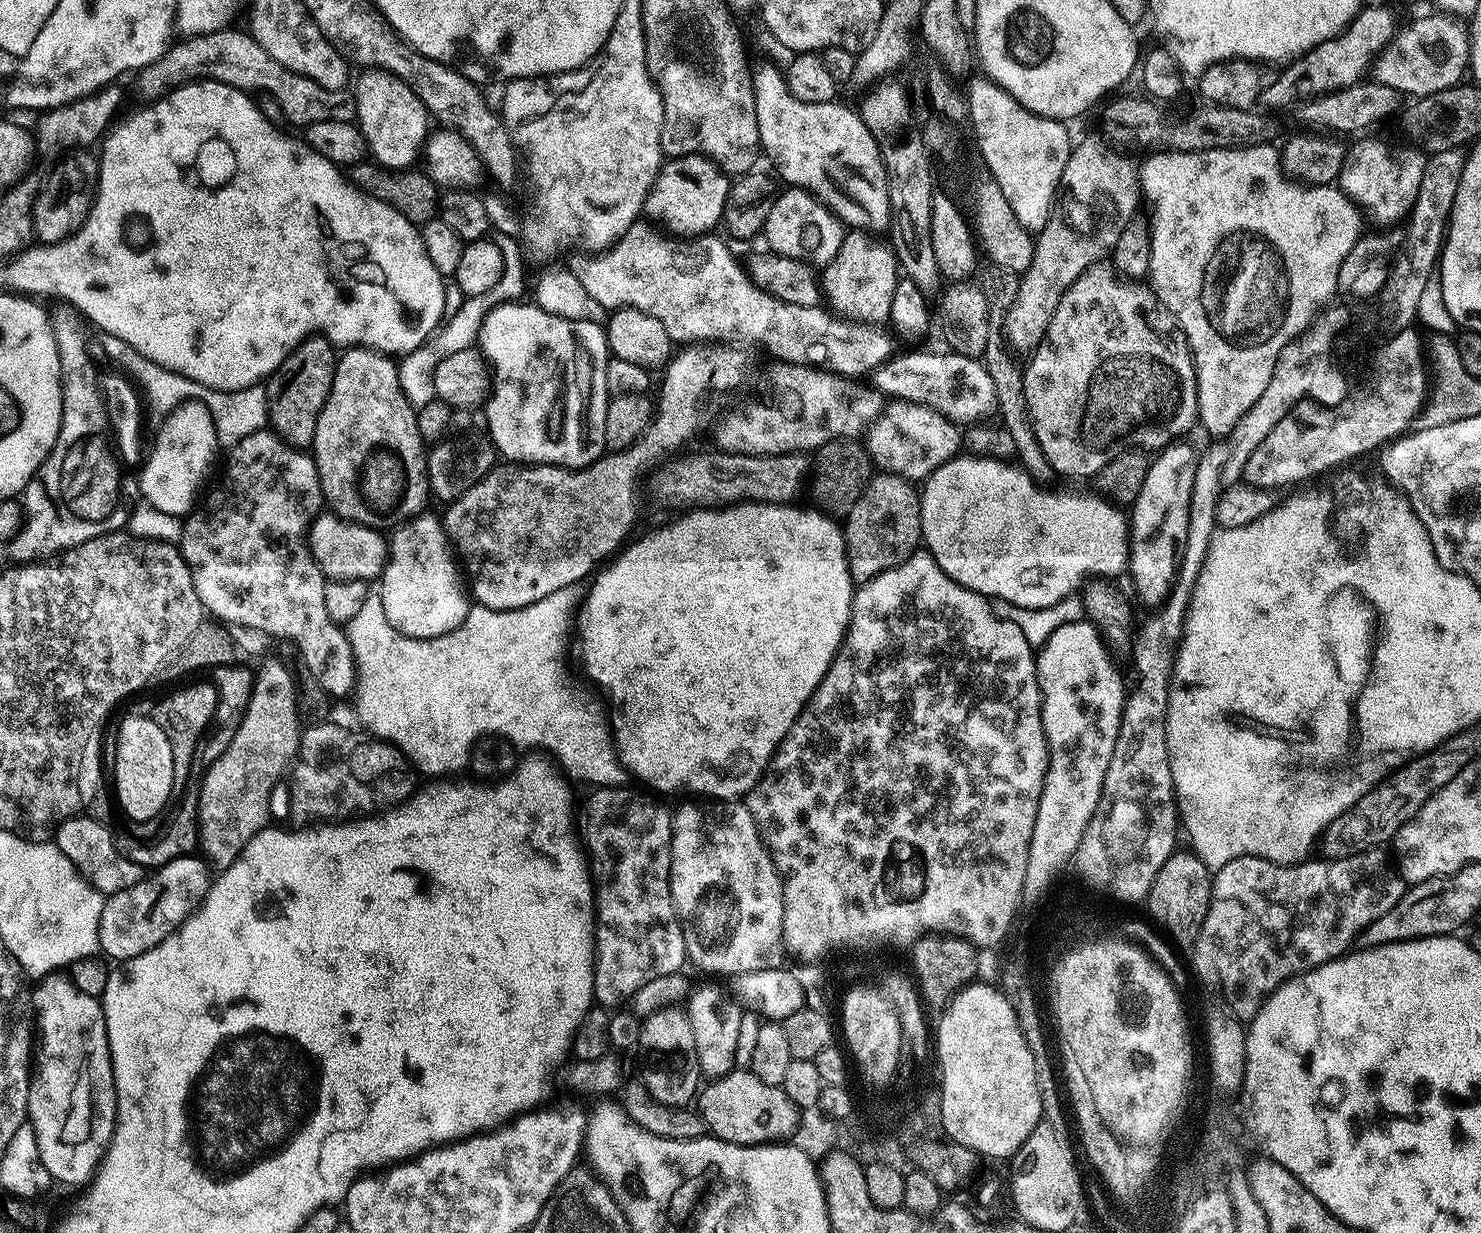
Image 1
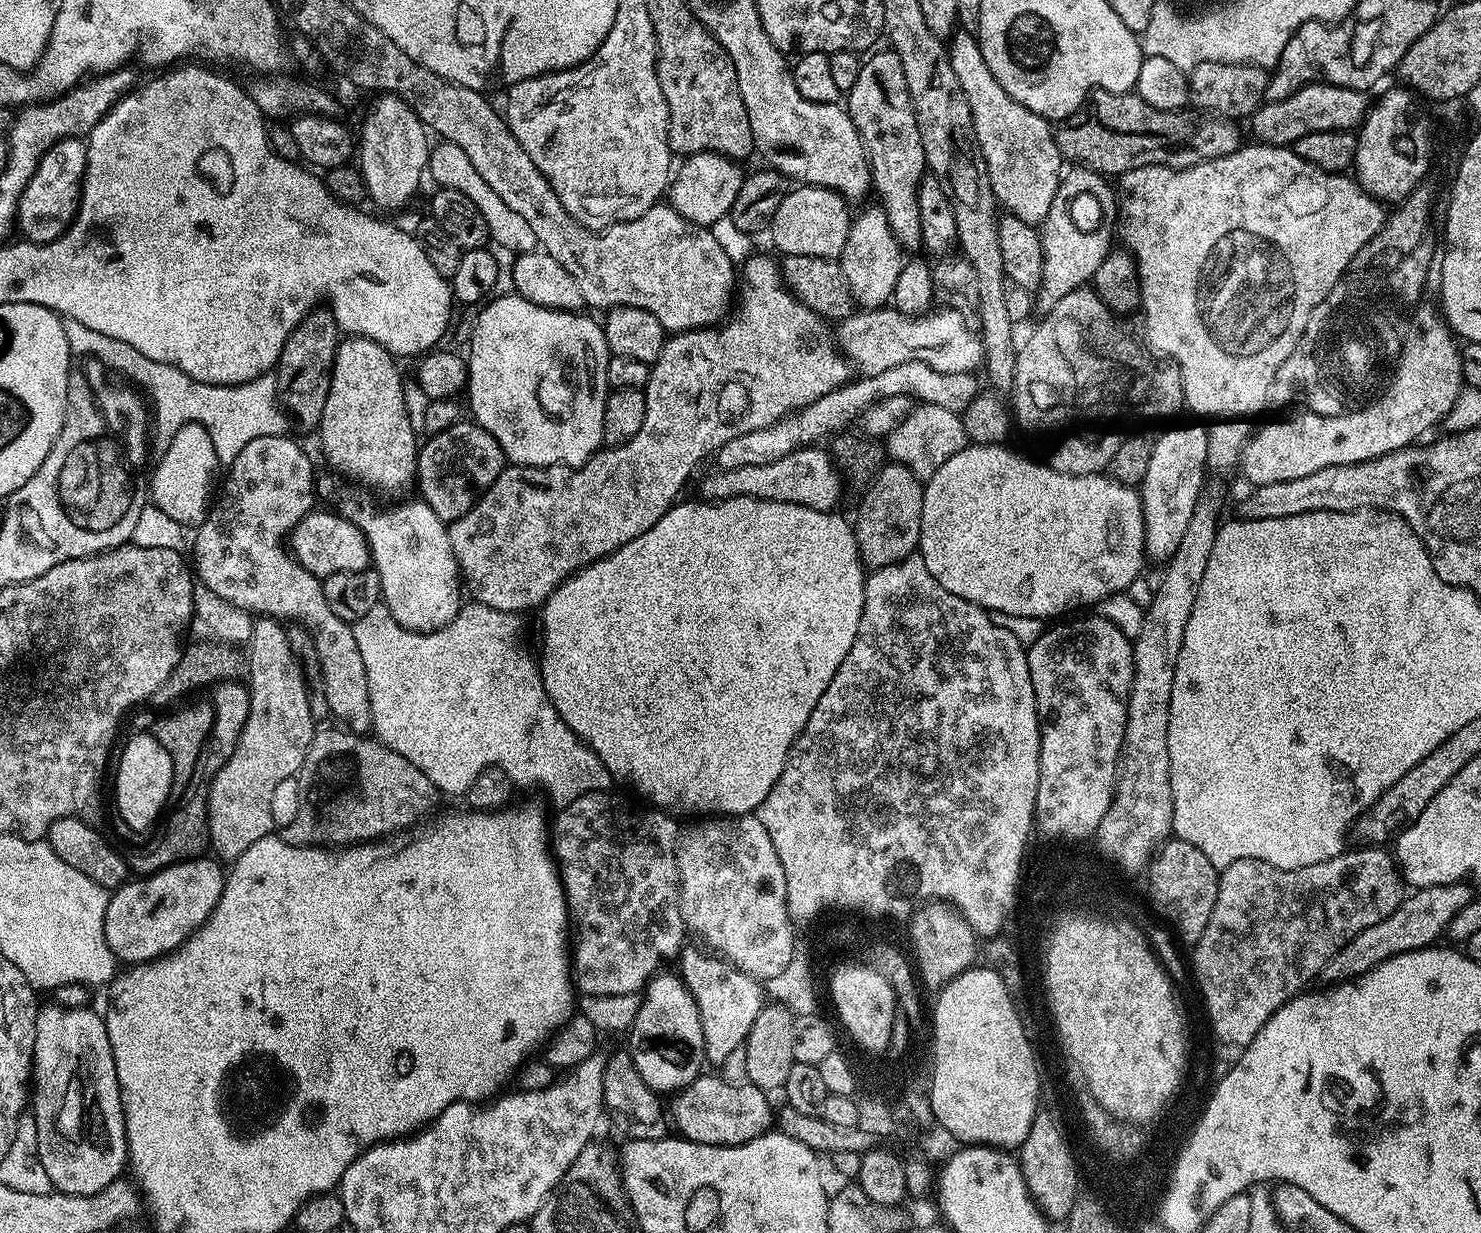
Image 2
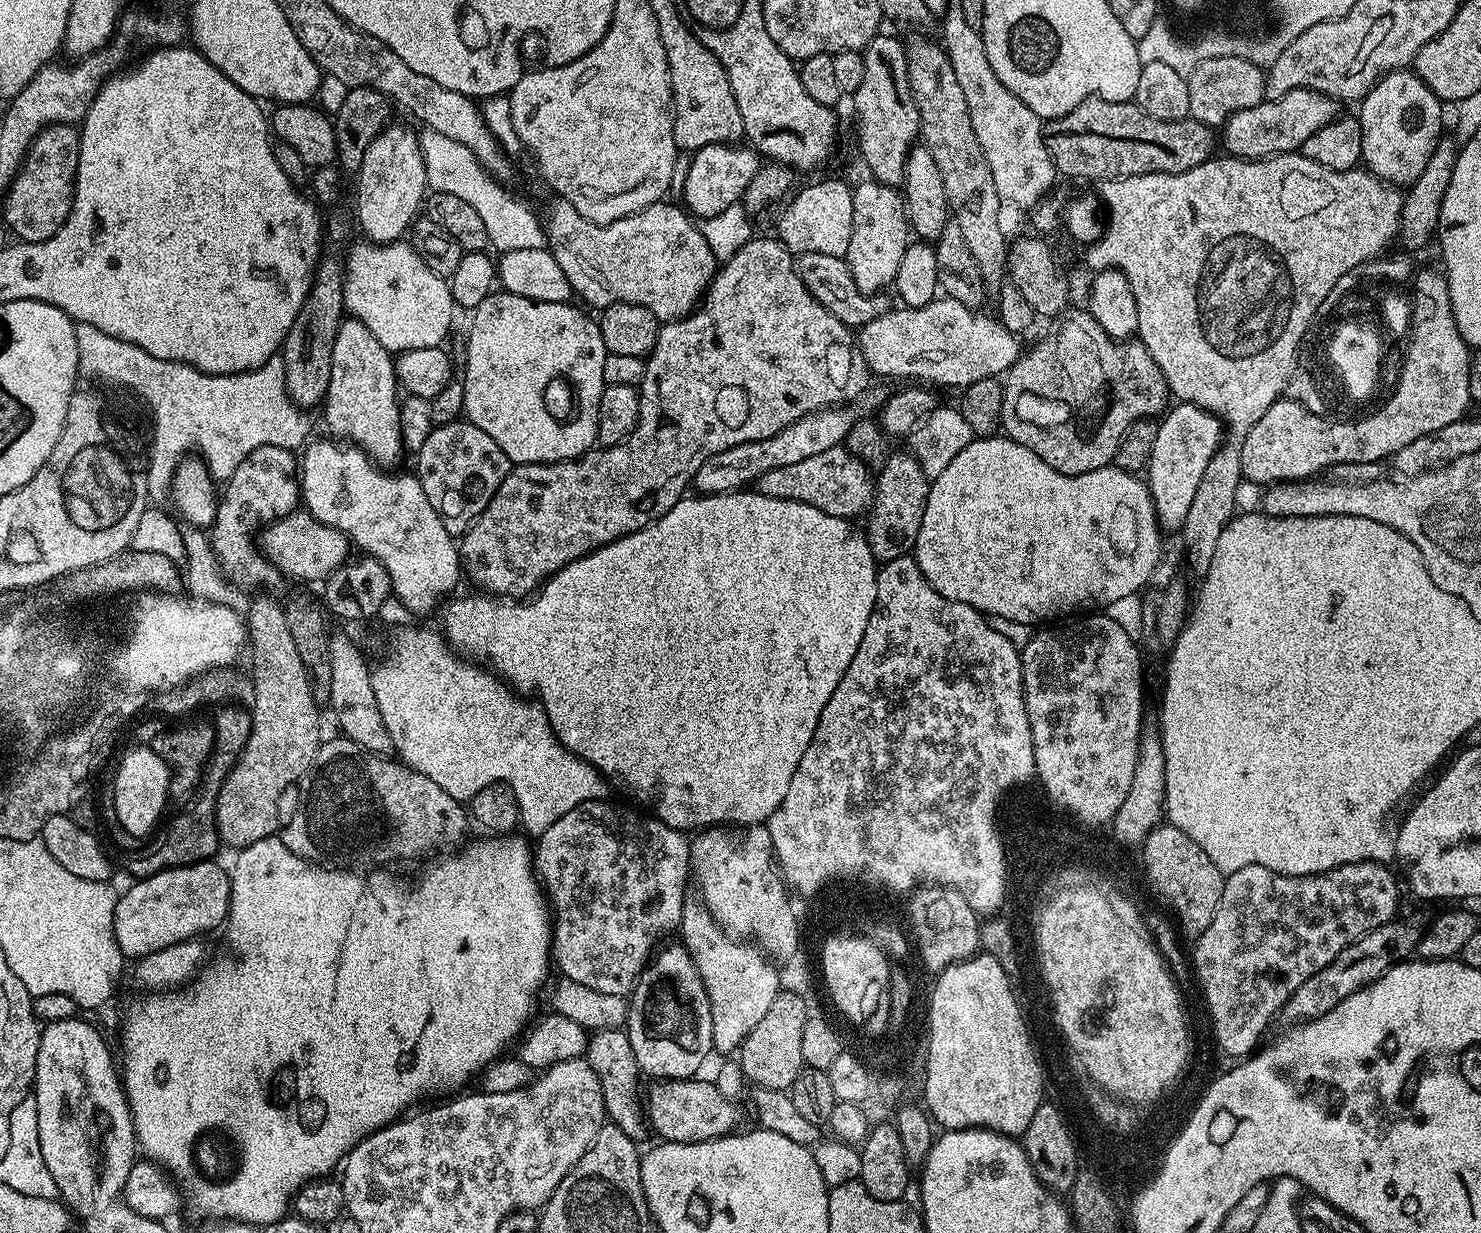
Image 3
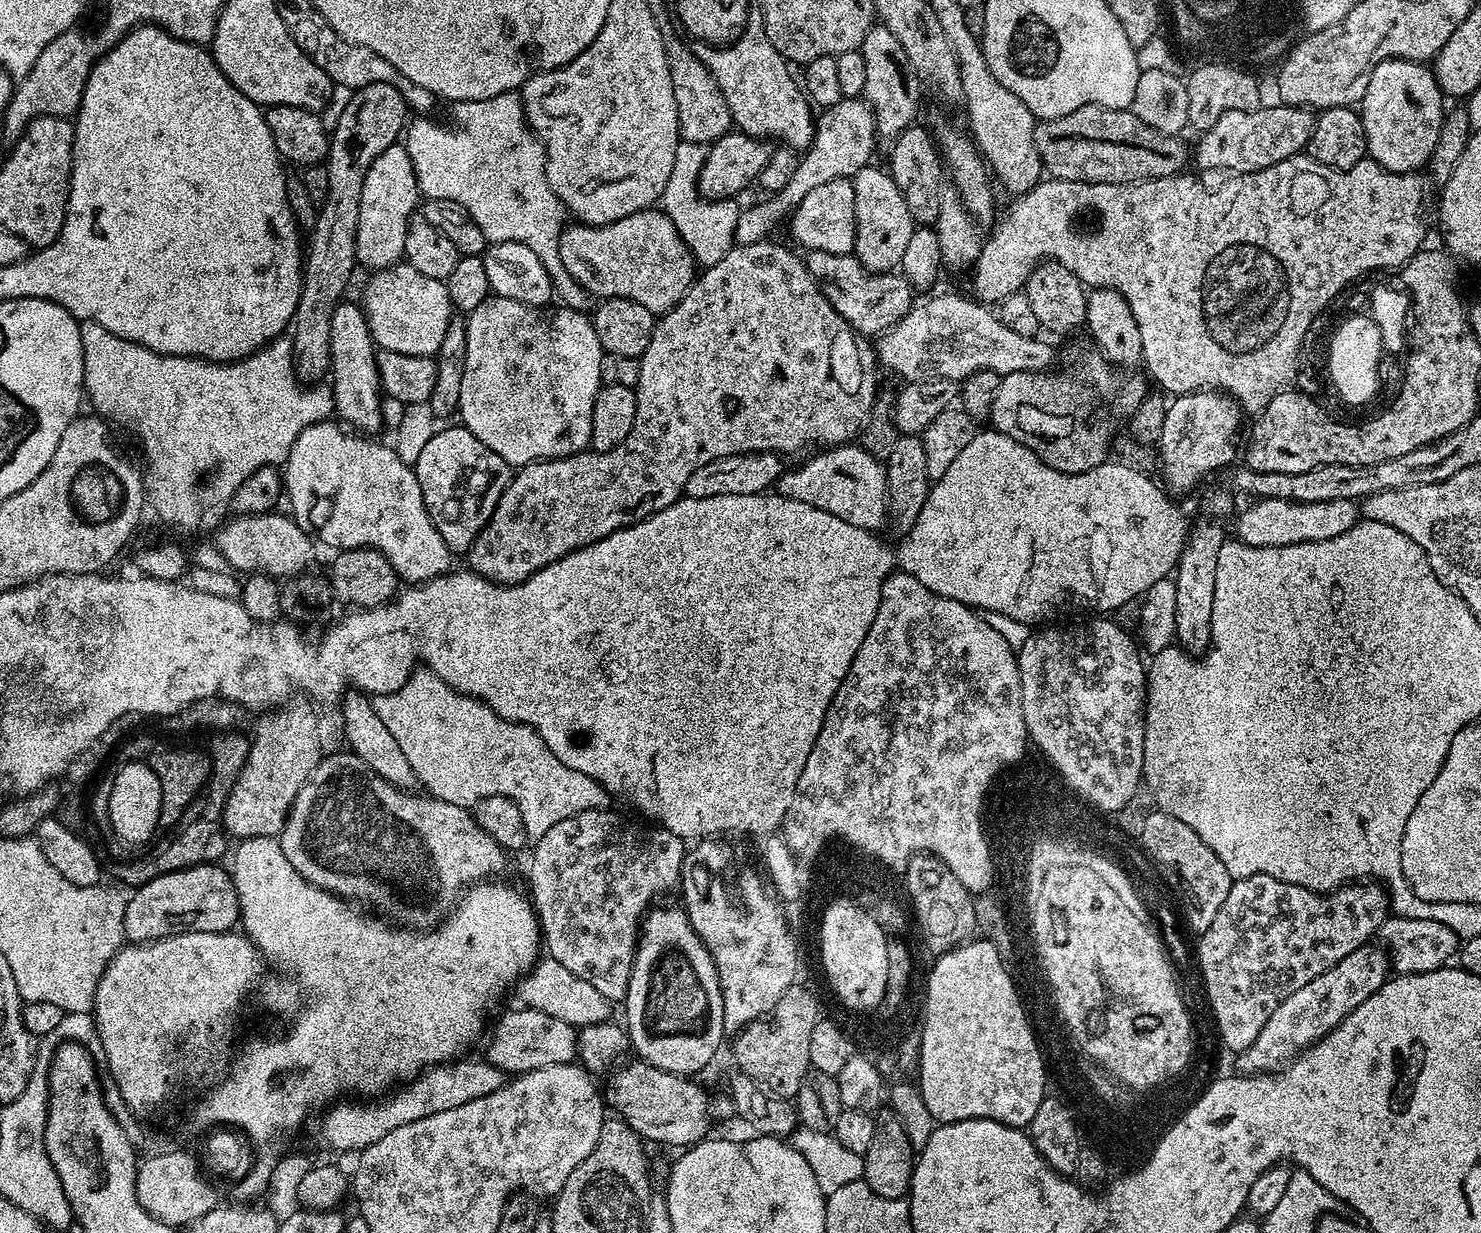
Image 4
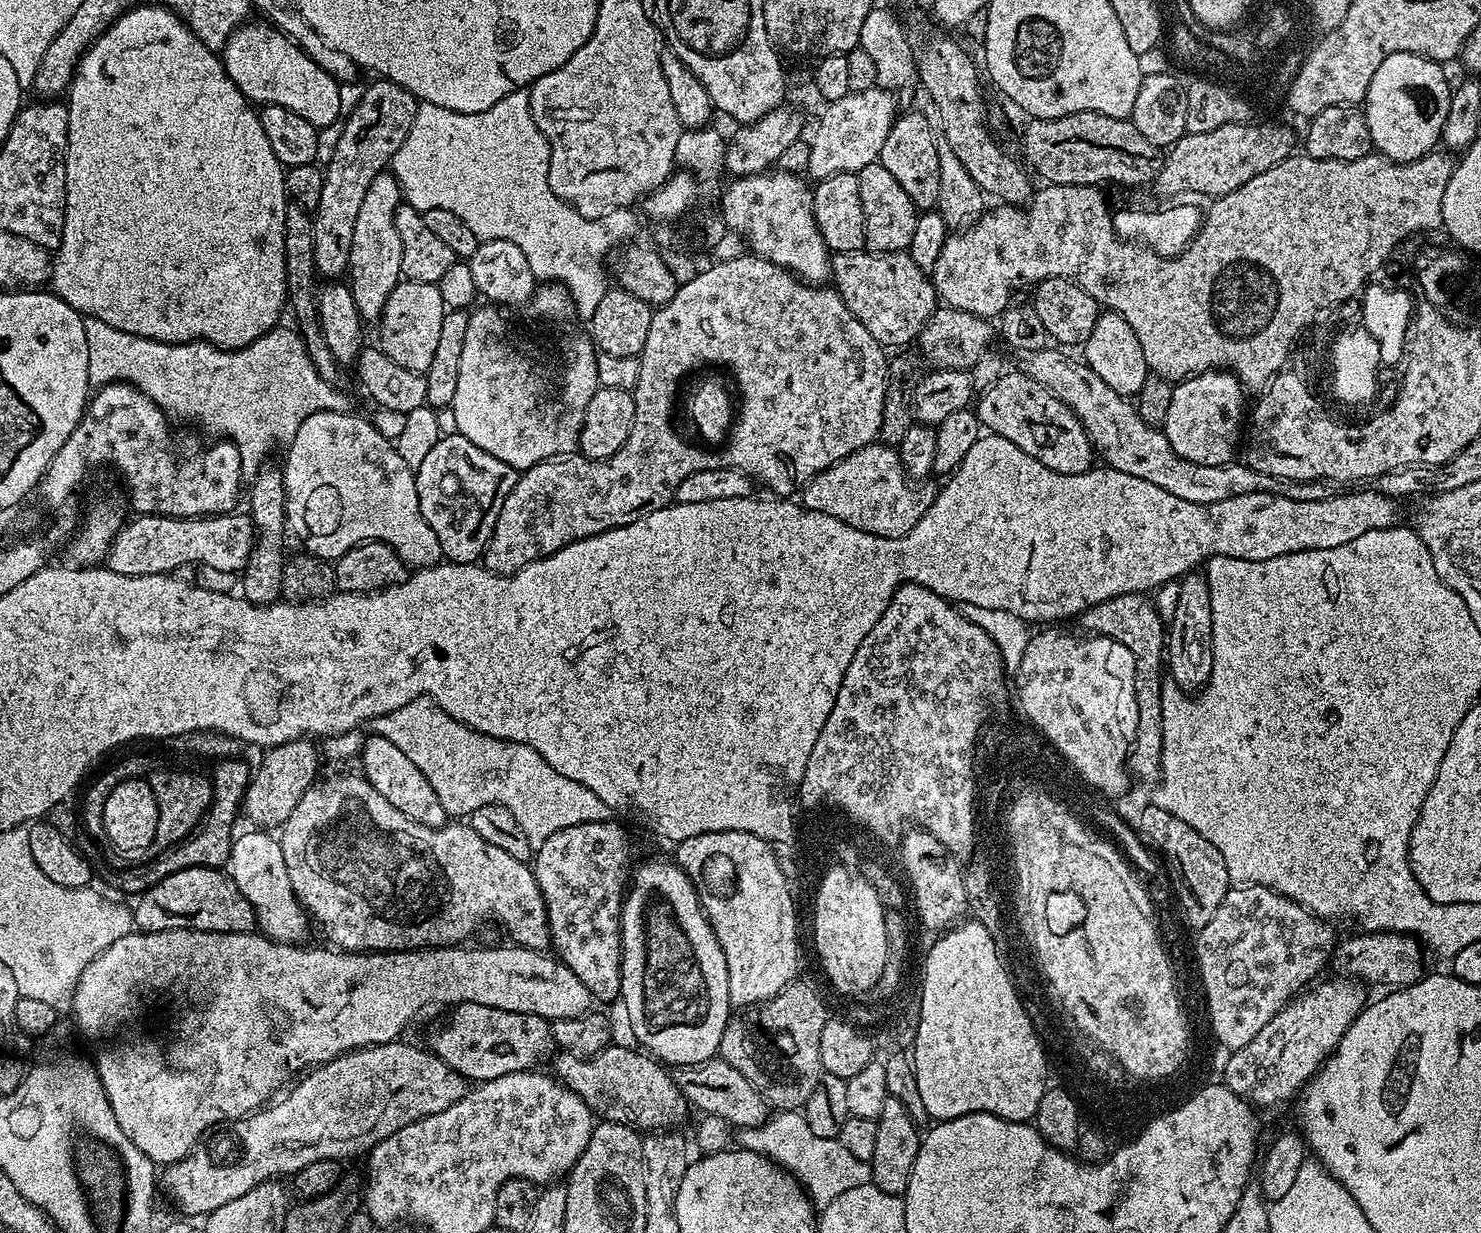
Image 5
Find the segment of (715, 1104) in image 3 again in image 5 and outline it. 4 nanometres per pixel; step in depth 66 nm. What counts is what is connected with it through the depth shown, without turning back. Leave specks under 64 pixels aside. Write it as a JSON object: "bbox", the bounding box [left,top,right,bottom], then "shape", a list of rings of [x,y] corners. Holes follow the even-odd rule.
{"bbox":[555,1046,690,1130],"shape":[[[609,1046],[587,1058],[574,1051],[561,1051],[561,1056],[555,1057],[555,1079],[578,1094],[601,1121],[618,1122],[637,1130],[672,1130],[680,1126],[676,1124],[687,1118],[690,1105],[665,1065],[635,1047],[616,1047]]]}

